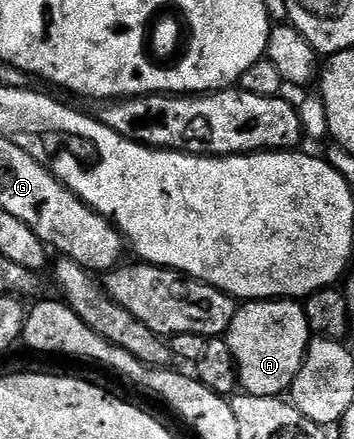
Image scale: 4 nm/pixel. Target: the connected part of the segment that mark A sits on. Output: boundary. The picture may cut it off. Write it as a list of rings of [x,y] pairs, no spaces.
[[[277,298],[241,303],[234,314],[234,322],[230,322],[226,333],[230,350],[234,350],[241,389],[249,396],[280,396],[287,393],[302,366],[313,336],[314,333],[308,326],[308,316],[295,299]]]

